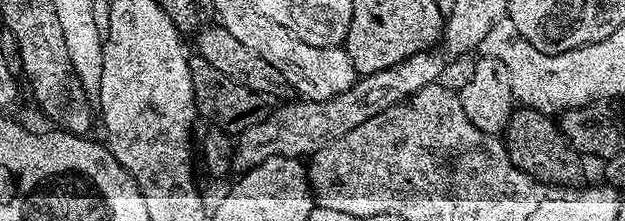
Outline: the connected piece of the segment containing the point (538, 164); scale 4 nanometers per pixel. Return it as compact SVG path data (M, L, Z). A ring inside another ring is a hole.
M517 107L502 139L514 166L535 180L541 180L544 184L556 184L559 188L575 188L585 183L584 168L580 165L581 154L571 147L560 131L559 123L549 113Z

